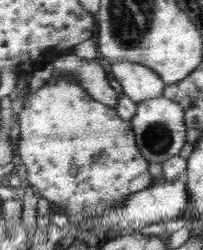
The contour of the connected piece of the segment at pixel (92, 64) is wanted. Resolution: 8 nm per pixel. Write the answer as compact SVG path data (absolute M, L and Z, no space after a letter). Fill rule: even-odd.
M67 53L66 56L60 56L52 63L56 70L61 70L61 76L72 78L96 102L110 106L116 111L119 94L108 83L106 72L99 58L84 60L84 58L78 58L74 53Z

